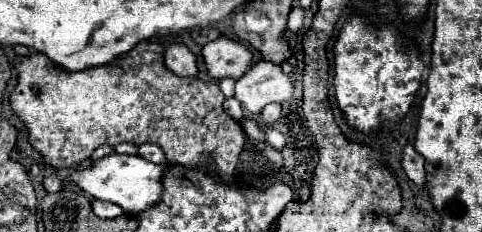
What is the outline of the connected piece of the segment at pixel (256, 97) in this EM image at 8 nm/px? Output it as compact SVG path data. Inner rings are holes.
M256 62L238 82L236 98L250 114L260 114L270 102L284 102L292 96L292 82L278 64Z

